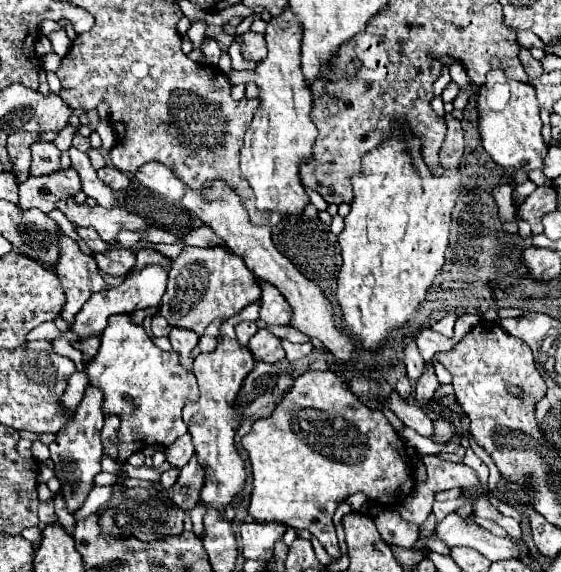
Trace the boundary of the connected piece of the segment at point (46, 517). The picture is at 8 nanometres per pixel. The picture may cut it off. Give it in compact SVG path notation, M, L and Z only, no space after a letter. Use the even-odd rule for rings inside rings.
M51 499L51 501L47 501L47 503L41 503L41 505L39 505L37 515L39 515L39 521L41 521L41 523L45 523L45 525L57 523L57 515L55 515L55 511L53 511L53 499Z

